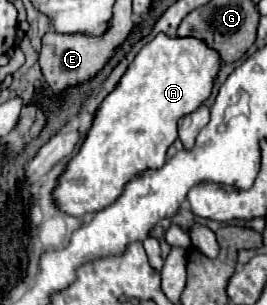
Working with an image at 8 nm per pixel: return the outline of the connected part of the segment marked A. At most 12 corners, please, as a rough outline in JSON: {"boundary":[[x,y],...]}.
{"boundary":[[159,34],[99,104],[57,178],[77,218],[165,164],[219,54]]}

